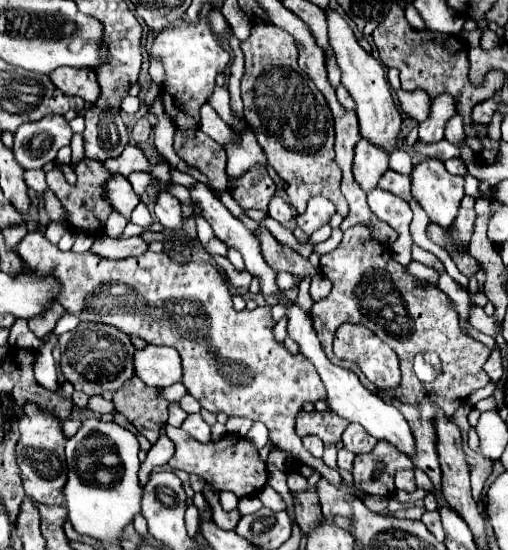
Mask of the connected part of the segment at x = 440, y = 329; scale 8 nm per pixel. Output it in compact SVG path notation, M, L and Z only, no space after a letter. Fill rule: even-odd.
M354 225L348 231L344 231L344 237L342 237L340 245L332 253L322 255L322 259L320 259L320 271L322 271L324 277L328 277L332 281L332 291L330 291L330 295L326 299L314 303L312 309L310 309L310 313L312 313L314 327L316 327L318 335L320 335L320 343L324 347L324 351L326 351L328 359L334 365L351 369L356 373L356 363L336 359L336 355L332 353L334 333L336 333L338 325L342 325L342 323L376 325L376 335L381 337L396 351L402 374L400 384L393 389L394 395L390 398L390 391L386 391L384 397L386 397L386 401L391 400L390 403L394 407L398 407L398 411L404 415L404 419L408 419L408 423L412 427L412 435L416 439L416 461L414 461L414 467L424 469L426 475L434 483L434 493L440 493L440 465L436 461L436 449L434 449L436 447L436 443L434 443L436 439L432 439L432 423L430 423L430 419L436 413L436 407L440 407L450 417L468 399L468 395L472 391L476 391L476 389L480 389L480 387L484 387L488 383L488 375L486 375L486 371L482 367L488 361L492 349L486 347L484 343L474 341L468 335L464 335L460 331L460 325L458 325L458 313L456 313L452 301L448 299L448 295L442 293L440 289L432 287L432 285L420 283L414 275L410 275L404 265L400 265L398 261L392 259L390 247L386 243L382 243L380 239L376 239L366 225ZM394 315L400 315L400 323L398 323L400 327L398 327L398 331L394 327L396 325ZM428 351L438 355L438 359L440 359L440 375L436 375L432 381L420 381L418 375L414 373L414 359L416 359L416 355L428 353Z

